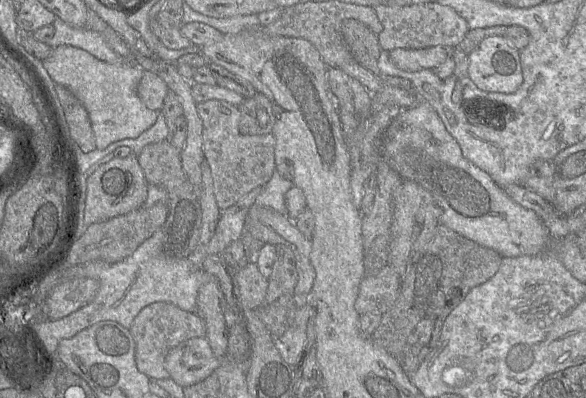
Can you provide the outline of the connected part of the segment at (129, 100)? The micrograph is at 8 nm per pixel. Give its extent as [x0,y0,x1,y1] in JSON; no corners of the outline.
[43,45,160,149]

